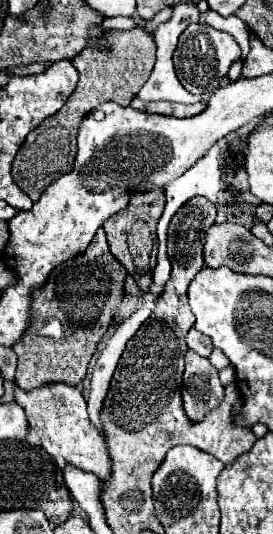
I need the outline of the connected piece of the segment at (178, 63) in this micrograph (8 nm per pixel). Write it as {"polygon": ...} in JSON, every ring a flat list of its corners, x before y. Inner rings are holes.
{"polygon":[[190,24,178,42,178,48,174,50,174,68,182,82,182,86,196,96,206,96,214,92,220,86,220,80,228,74,228,68,234,60,240,58,240,46,236,40,220,30,214,30,208,24]]}

